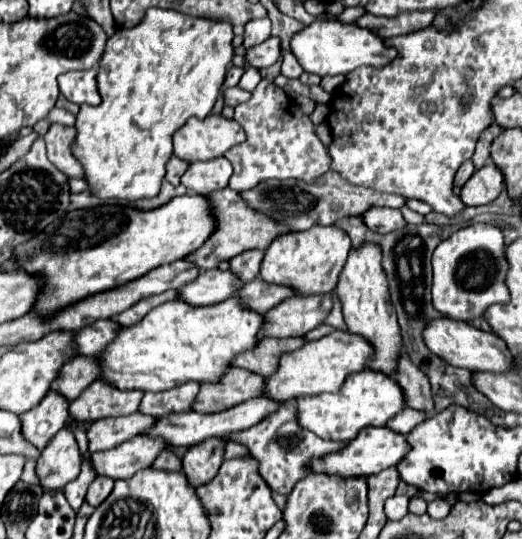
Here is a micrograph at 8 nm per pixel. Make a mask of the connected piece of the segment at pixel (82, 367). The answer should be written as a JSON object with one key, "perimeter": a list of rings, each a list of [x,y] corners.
{"perimeter":[[[76,356],[74,360],[70,360],[70,364],[62,366],[58,380],[54,380],[52,384],[52,390],[60,392],[68,400],[74,400],[100,376],[102,376],[102,364],[98,358]]]}

